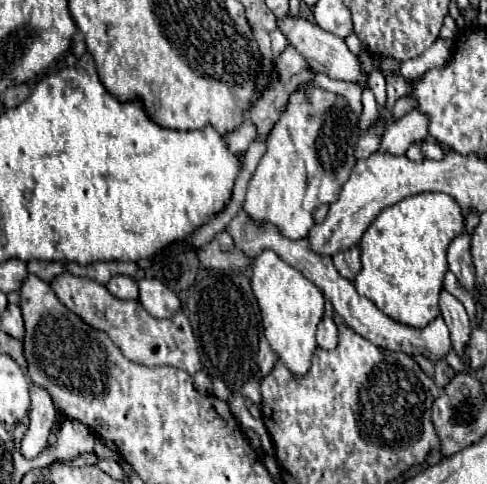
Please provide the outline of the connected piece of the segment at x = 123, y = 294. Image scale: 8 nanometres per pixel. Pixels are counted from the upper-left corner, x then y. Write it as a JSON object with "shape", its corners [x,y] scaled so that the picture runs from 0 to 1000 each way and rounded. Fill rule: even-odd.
{"shape":[[[234,568],[222,585],[218,597],[242,614],[242,618],[283,618],[283,597],[271,572],[255,572],[255,568]]]}

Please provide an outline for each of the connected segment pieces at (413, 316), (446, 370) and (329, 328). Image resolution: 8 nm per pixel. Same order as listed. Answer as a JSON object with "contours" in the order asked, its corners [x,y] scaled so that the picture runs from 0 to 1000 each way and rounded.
{"contours":[[[[862,399],[825,411],[805,428],[793,428],[764,457],[764,465],[752,473],[739,498],[743,560],[727,576],[727,593],[735,610],[760,618],[784,647],[793,647],[817,667],[842,676],[875,676],[887,659],[895,659],[895,651],[903,651],[899,618],[903,618],[903,601],[912,597],[912,568],[920,560],[916,519],[924,498],[949,481],[953,481],[953,444],[945,436],[945,424],[924,403]]],[[[891,746],[891,787],[899,800],[912,800],[928,783],[932,767],[916,754],[916,746]]],[[[665,655],[653,671],[653,688],[649,688],[649,705],[657,721],[686,721],[694,709],[694,688],[690,688],[690,671],[678,655]]]]}

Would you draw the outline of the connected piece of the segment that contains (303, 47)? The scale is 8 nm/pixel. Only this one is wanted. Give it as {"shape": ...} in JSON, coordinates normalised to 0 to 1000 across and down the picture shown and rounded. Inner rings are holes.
{"shape":[[[595,31],[583,35],[575,48],[575,60],[583,64],[587,81],[595,85],[595,93],[608,97],[608,105],[637,130],[637,138],[649,147],[649,151],[665,151],[682,163],[694,163],[694,167],[715,167],[715,171],[731,171],[739,176],[739,184],[756,184],[756,151],[743,143],[743,130],[739,122],[715,101],[715,93],[706,89],[706,81],[657,60],[649,48],[637,48],[628,39],[600,39]]]}

